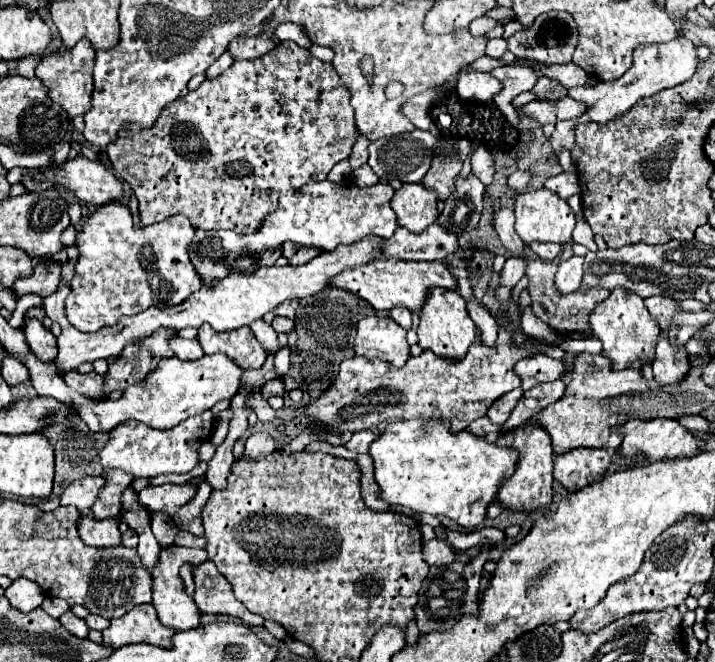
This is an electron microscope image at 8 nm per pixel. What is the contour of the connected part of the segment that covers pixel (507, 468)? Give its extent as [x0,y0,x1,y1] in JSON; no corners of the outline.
[368,420,518,528]

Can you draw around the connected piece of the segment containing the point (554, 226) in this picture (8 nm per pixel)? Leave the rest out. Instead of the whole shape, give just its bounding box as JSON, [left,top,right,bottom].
[514,188,576,244]

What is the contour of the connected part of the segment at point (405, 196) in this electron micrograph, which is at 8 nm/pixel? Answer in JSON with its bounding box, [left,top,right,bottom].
[392,184,436,234]

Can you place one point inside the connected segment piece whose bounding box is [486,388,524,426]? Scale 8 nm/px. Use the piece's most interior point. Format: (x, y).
(498, 413)

